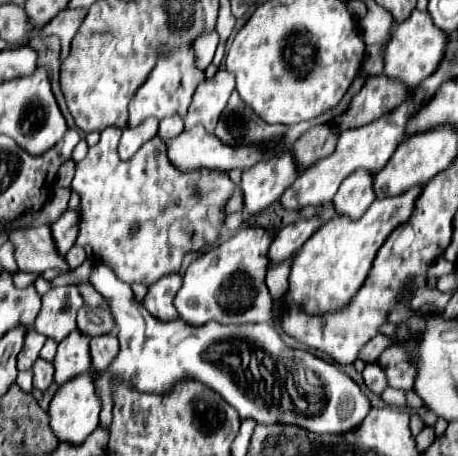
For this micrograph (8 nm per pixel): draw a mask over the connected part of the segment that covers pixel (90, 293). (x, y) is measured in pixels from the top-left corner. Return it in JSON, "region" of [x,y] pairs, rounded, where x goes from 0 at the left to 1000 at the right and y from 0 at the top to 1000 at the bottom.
{"region":[[[179,621],[175,625],[175,643],[183,651],[183,669],[188,673],[214,673],[218,664],[218,643],[197,625],[197,621]]]}

